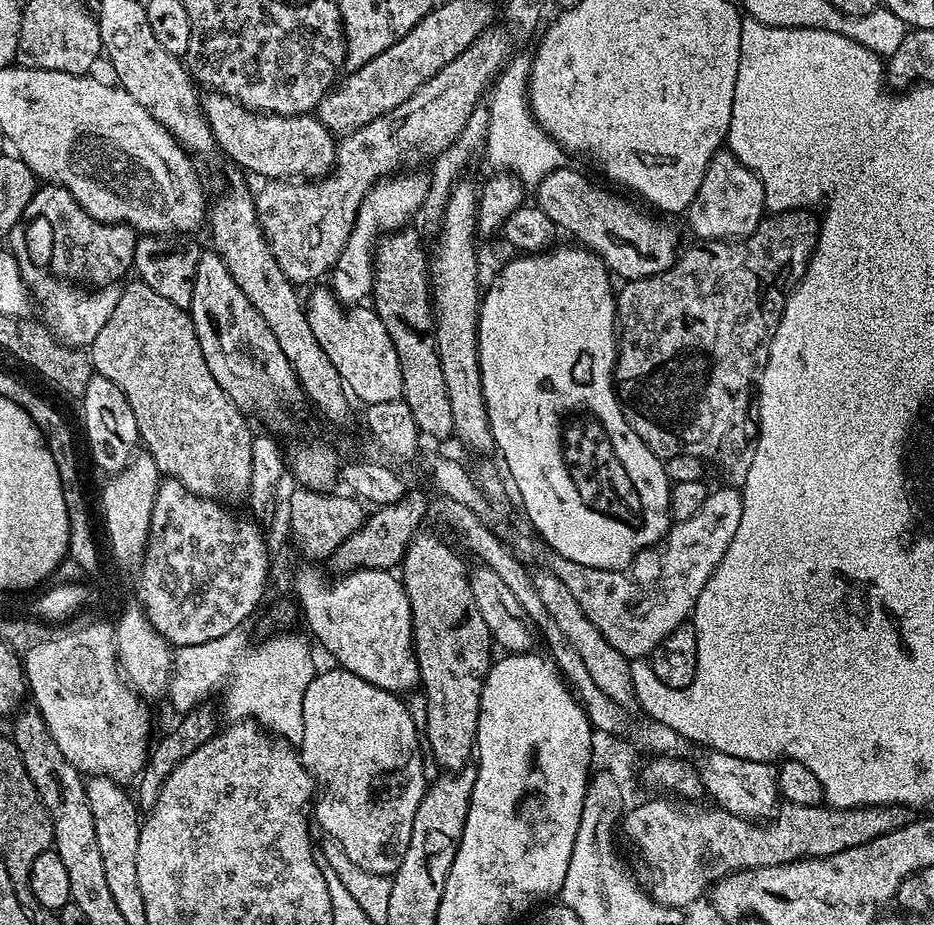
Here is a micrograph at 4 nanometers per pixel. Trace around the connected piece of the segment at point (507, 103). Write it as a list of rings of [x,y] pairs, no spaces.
[[[516,54],[501,68],[499,76],[495,77],[486,100],[490,126],[482,149],[482,156],[493,164],[493,169],[509,172],[525,186],[538,185],[548,174],[565,167],[566,164],[563,151],[540,152],[540,144],[547,145],[549,138],[540,129],[540,124],[533,119],[532,107],[528,105],[528,79],[531,69],[532,56]]]

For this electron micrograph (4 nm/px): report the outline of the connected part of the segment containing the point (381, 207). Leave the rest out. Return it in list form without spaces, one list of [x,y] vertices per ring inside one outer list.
[[[401,170],[393,175],[385,176],[362,198],[362,206],[350,230],[350,238],[346,238],[346,246],[342,246],[342,254],[338,254],[336,264],[330,273],[332,293],[345,306],[359,305],[371,297],[372,279],[376,269],[374,249],[380,237],[405,227],[411,221],[408,219],[411,216],[415,217],[420,211],[428,193],[429,173],[408,171]]]

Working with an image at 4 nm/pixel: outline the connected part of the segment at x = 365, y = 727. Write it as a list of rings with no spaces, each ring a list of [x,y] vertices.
[[[332,666],[329,672],[317,671],[316,676],[306,686],[306,698],[302,698],[302,742],[298,746],[298,755],[304,768],[316,781],[319,795],[314,800],[314,820],[320,823],[320,828],[336,840],[338,847],[344,851],[344,856],[356,868],[364,872],[373,872],[376,876],[391,877],[402,866],[402,858],[406,858],[406,846],[410,846],[410,834],[414,830],[414,814],[418,814],[418,806],[426,791],[426,781],[423,778],[423,760],[420,753],[420,737],[418,720],[412,717],[412,712],[403,704],[401,697],[394,692],[387,692],[362,678],[358,674],[350,674],[345,668]]]

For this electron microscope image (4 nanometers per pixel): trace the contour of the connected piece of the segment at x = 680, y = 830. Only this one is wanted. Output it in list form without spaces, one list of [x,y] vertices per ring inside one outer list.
[[[648,800],[645,804],[640,804],[637,808],[629,807],[623,813],[622,824],[624,822],[624,832],[632,839],[634,847],[640,851],[642,859],[648,863],[648,868],[652,871],[652,888],[650,895],[657,904],[664,904],[667,908],[687,909],[687,904],[692,904],[700,895],[707,893],[712,885],[717,884],[720,879],[728,875],[729,872],[741,872],[747,868],[769,868],[779,864],[789,864],[791,860],[801,858],[811,858],[814,856],[833,856],[842,850],[850,850],[850,846],[862,846],[862,842],[870,842],[870,838],[878,838],[890,830],[898,830],[903,824],[907,824],[910,819],[910,812],[903,804],[875,804],[873,808],[833,808],[831,806],[798,806],[797,804],[781,803],[777,807],[771,818],[763,822],[753,822],[744,819],[742,816],[735,816],[730,812],[725,812],[723,808],[710,806],[705,812],[687,812],[684,808],[679,808],[676,804],[671,804],[668,800]]]

